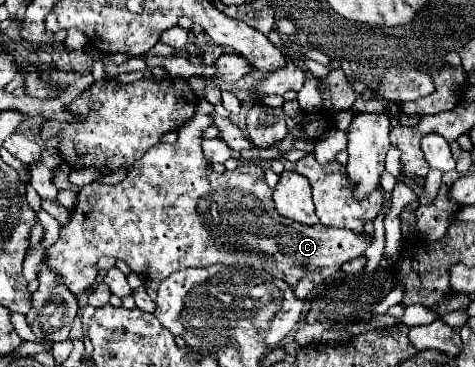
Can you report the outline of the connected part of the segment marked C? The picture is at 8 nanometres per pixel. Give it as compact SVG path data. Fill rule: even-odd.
M195 114L177 130L179 138L175 144L161 142L161 146L153 146L153 150L145 152L141 162L133 166L123 182L115 186L91 182L81 188L79 202L73 208L69 224L61 228L61 238L47 252L49 266L63 274L65 284L75 296L81 296L95 282L97 260L101 256L113 256L125 260L131 272L155 284L161 284L169 274L183 268L205 268L211 264L251 266L287 282L299 300L307 300L307 296L325 278L339 272L345 262L363 256L371 246L373 234L357 234L353 230L321 224L307 226L277 214L271 198L273 190L265 184L265 176L259 166L241 164L233 172L213 172L201 152L201 134L213 124L213 118L209 116L211 114Z

